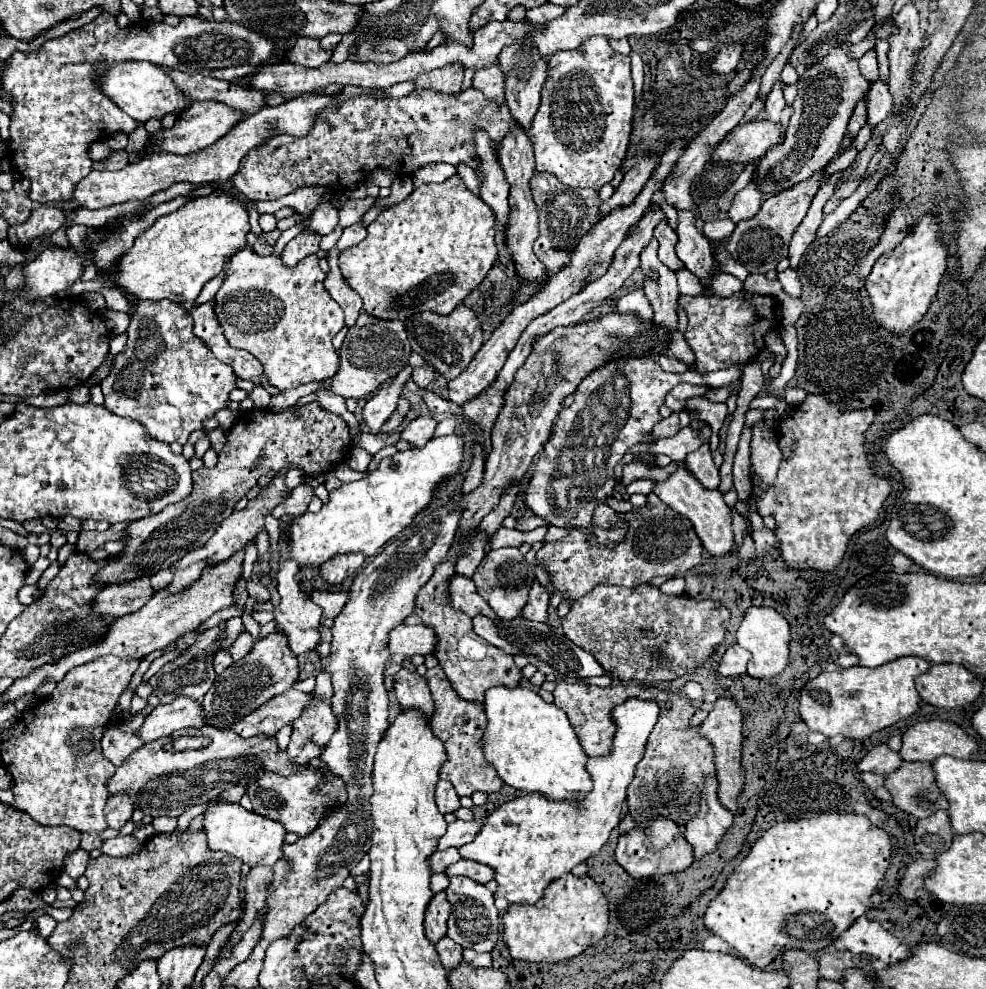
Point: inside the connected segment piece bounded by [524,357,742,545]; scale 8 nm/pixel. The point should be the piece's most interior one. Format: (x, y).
(616, 407)

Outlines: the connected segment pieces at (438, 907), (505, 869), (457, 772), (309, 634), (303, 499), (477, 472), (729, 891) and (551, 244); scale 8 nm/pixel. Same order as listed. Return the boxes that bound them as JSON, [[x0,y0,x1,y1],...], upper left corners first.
[[424,893,450,943],[460,697,660,903],[426,667,502,795],[274,561,322,655],[272,483,314,519],[462,443,484,493],[704,813,890,967],[530,171,602,273]]

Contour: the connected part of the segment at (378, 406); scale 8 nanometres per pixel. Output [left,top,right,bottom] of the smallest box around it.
[362,365,412,433]

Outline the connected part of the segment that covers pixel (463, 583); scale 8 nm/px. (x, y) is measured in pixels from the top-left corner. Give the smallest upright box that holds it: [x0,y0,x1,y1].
[448,573,498,619]

